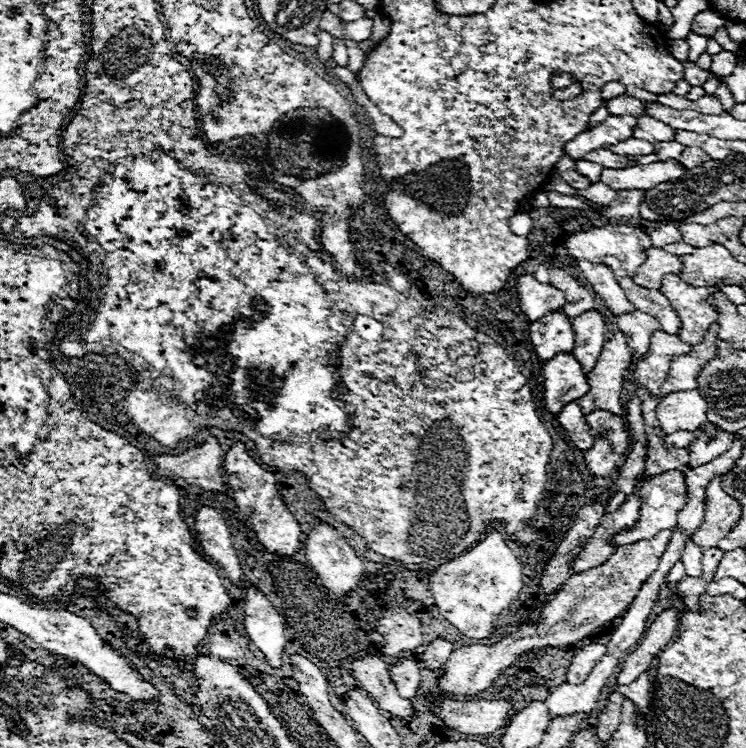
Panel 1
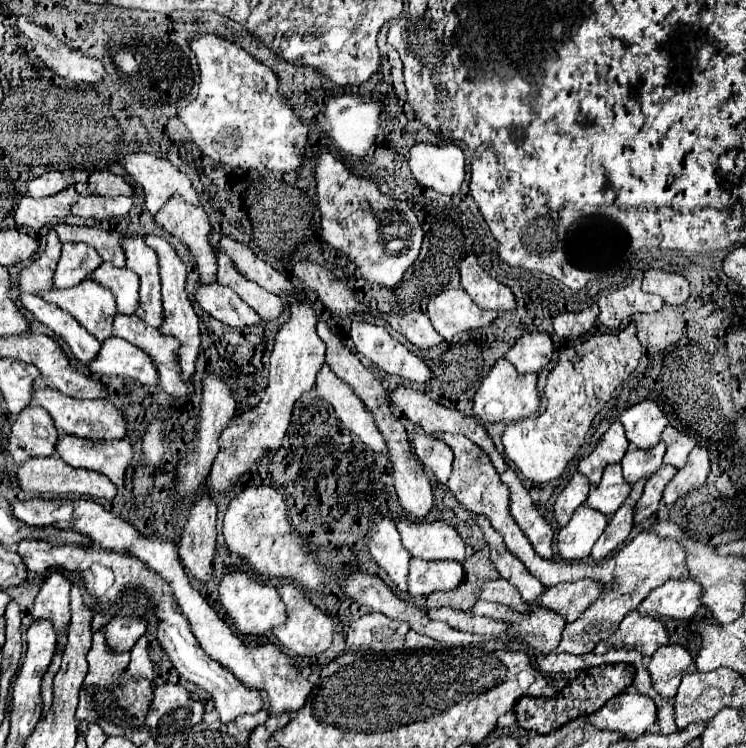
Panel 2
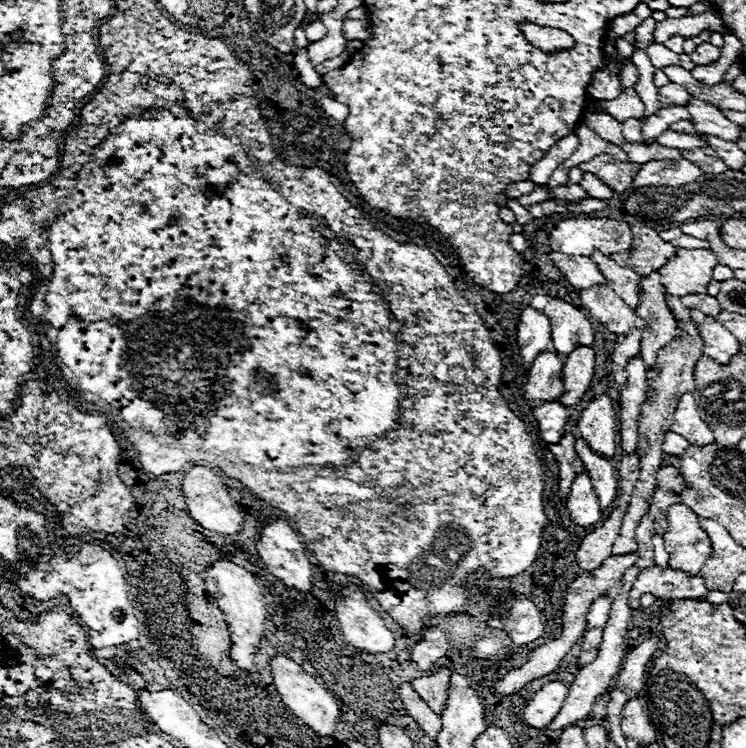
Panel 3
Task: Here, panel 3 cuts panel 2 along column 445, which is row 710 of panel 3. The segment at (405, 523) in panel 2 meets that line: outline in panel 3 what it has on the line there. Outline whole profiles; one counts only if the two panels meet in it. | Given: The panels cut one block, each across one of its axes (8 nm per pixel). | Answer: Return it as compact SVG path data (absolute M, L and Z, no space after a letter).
M564 682L544 684L524 708L522 712L524 724L530 728L538 728L538 730L546 728L560 712L566 696L568 696L568 684Z

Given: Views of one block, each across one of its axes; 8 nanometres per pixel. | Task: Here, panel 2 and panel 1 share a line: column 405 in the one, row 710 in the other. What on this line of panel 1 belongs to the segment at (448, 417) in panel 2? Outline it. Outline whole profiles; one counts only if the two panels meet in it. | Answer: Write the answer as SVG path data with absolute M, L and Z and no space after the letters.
M368 654L366 658L352 660L350 666L352 676L358 680L358 686L366 690L382 710L400 718L408 718L414 714L412 702L396 692L396 686L390 680L388 666L384 664L384 660Z

